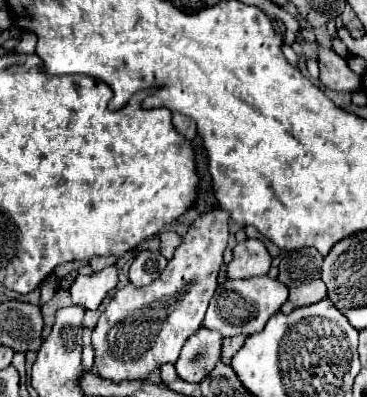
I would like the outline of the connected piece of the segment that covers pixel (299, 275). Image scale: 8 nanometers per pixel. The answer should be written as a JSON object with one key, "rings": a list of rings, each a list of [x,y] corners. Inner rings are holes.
{"rings":[[[316,248],[294,250],[280,260],[278,280],[290,290],[288,300],[280,308],[284,314],[326,298],[326,286],[320,280],[322,260],[324,256]]]}

